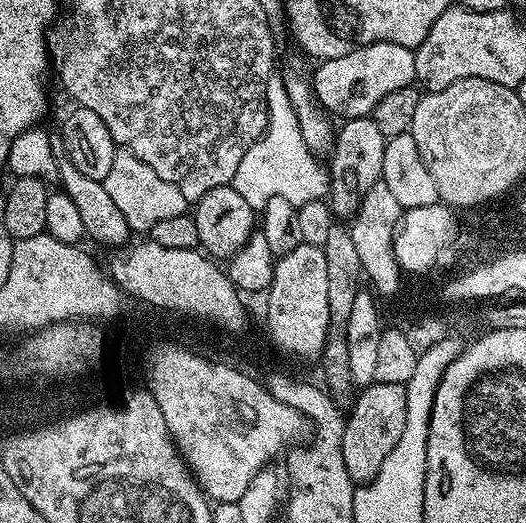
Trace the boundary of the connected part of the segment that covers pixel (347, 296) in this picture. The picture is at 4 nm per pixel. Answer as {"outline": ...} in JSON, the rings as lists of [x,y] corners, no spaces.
{"outline":[[[333,223],[329,227],[329,239],[321,246],[325,263],[329,266],[329,327],[326,331],[326,343],[319,356],[323,369],[323,383],[328,393],[337,401],[343,401],[353,389],[349,371],[349,351],[347,351],[347,326],[353,306],[353,299],[364,288],[365,274],[361,255],[357,255],[357,246],[351,238],[351,230],[346,224]]]}

